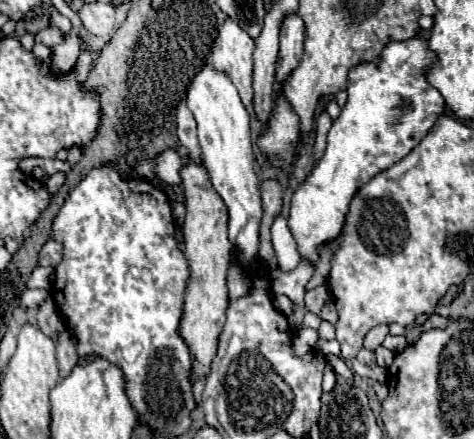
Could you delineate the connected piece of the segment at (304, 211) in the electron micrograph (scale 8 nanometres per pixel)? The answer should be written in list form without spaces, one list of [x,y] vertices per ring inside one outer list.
[[[420,32],[404,42],[390,40],[378,62],[360,62],[348,74],[348,100],[328,132],[324,156],[292,196],[288,226],[298,242],[298,252],[318,262],[318,246],[340,234],[344,216],[358,186],[402,160],[428,134],[446,110],[442,94],[428,84],[426,72],[438,64],[428,40]]]

